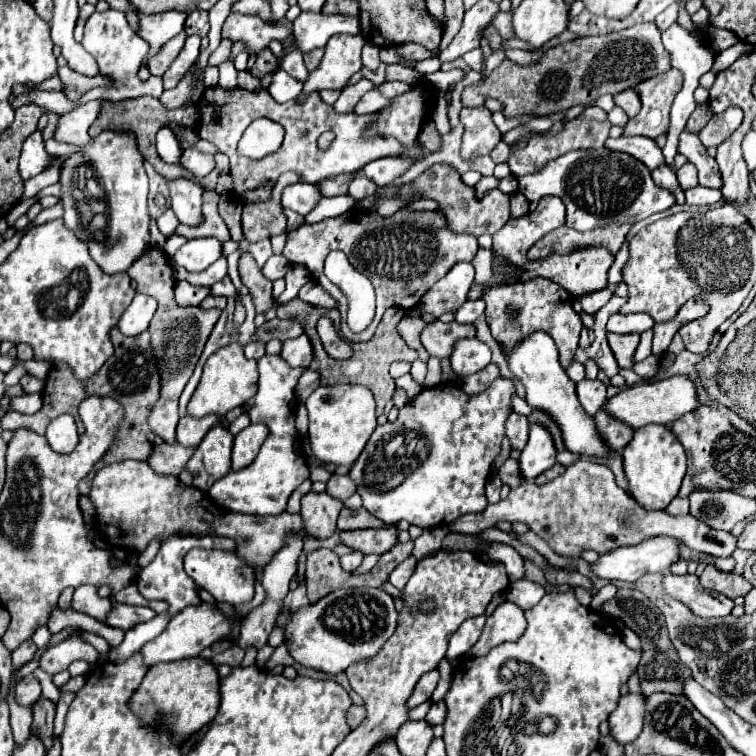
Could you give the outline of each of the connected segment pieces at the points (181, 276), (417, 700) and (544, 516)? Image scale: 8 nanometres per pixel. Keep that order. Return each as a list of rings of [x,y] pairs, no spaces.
[[[171,257],[170,261],[176,272],[176,279],[178,281],[188,280],[190,284],[198,284],[198,286],[212,286],[214,282],[222,280],[226,276],[226,270],[228,270],[226,258],[220,258],[218,262],[214,262],[212,266],[208,266],[204,272],[188,272],[186,269],[177,266]]]
[[[438,670],[426,672],[426,674],[418,680],[418,684],[416,684],[416,688],[414,688],[414,694],[410,696],[410,702],[406,702],[406,706],[408,706],[408,708],[416,708],[416,706],[420,706],[422,702],[430,700],[430,696],[432,696],[432,692],[434,692],[434,688],[436,688],[436,682],[438,682]]]
[[[578,460],[566,468],[566,472],[544,486],[538,486],[534,480],[522,482],[522,486],[512,488],[506,500],[498,504],[488,504],[480,514],[464,514],[450,524],[452,532],[476,534],[484,528],[494,526],[496,522],[524,522],[534,534],[538,534],[556,554],[580,558],[584,550],[596,550],[606,554],[620,546],[632,546],[650,536],[668,534],[682,540],[690,550],[704,552],[710,556],[728,558],[736,550],[736,538],[730,532],[712,530],[704,522],[698,522],[694,516],[670,516],[668,512],[648,512],[644,510],[626,490],[622,490],[608,466]]]

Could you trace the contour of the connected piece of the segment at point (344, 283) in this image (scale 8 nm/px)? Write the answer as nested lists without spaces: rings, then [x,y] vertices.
[[[330,252],[324,262],[324,274],[338,284],[348,298],[348,326],[352,332],[362,332],[374,318],[374,288],[368,276],[358,272],[346,254]]]

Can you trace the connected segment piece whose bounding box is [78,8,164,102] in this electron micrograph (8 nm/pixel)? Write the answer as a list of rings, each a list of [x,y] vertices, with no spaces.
[[[106,10],[106,12],[94,12],[84,28],[84,38],[82,38],[82,46],[96,58],[100,72],[108,74],[114,78],[114,86],[112,88],[96,88],[94,96],[84,96],[78,102],[88,102],[88,100],[98,100],[98,98],[106,98],[106,100],[126,100],[126,98],[138,98],[138,96],[156,96],[160,98],[160,94],[164,92],[162,88],[162,78],[160,76],[150,76],[146,82],[138,78],[138,70],[140,64],[146,60],[146,54],[150,50],[150,44],[146,40],[142,40],[126,22],[126,16],[118,10]]]

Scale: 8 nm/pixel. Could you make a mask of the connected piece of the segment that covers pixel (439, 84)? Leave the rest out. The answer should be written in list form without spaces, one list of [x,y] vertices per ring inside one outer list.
[[[452,69],[450,71],[437,71],[425,76],[425,79],[437,90],[446,92],[450,85],[456,84],[464,77],[464,73],[460,69]]]

